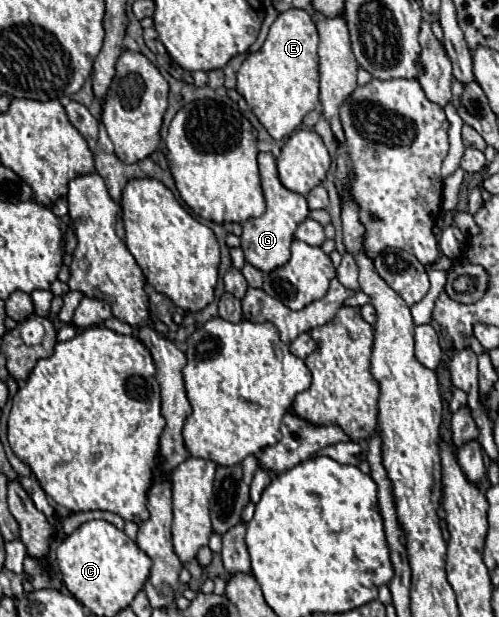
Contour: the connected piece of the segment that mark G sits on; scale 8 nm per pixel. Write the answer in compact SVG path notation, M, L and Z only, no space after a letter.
M258 153L258 167L260 167L260 179L262 179L262 191L266 197L266 213L260 217L252 217L242 223L242 251L248 263L252 263L256 269L268 273L274 267L284 265L290 259L290 243L294 239L294 231L302 219L308 217L310 209L306 203L306 197L300 193L294 193L286 189L276 171L276 159L272 153Z

